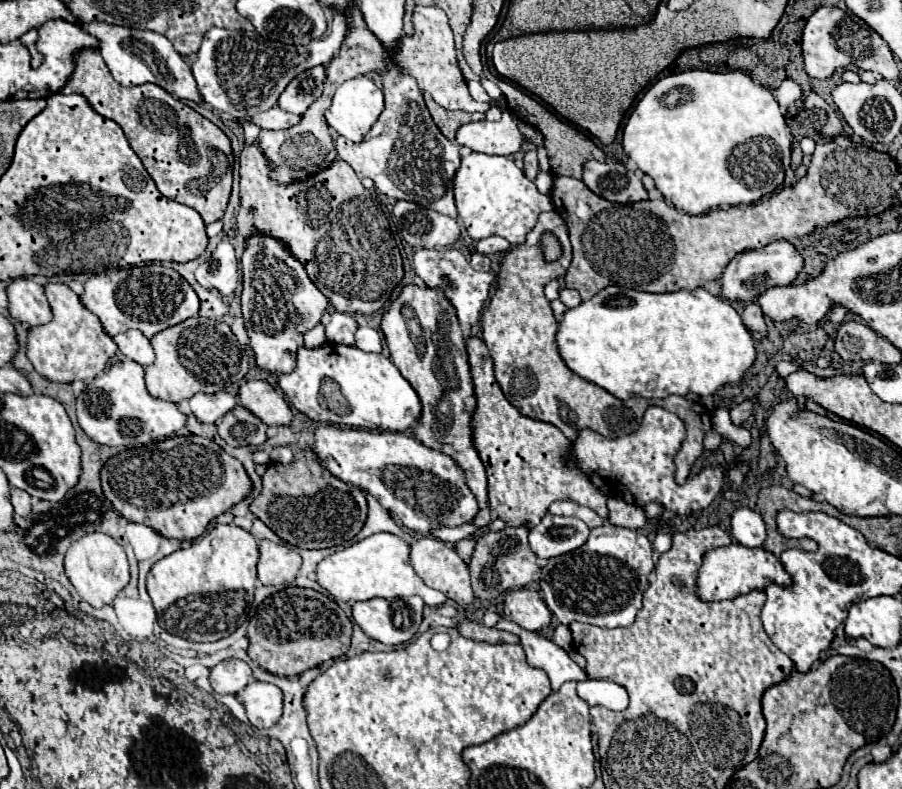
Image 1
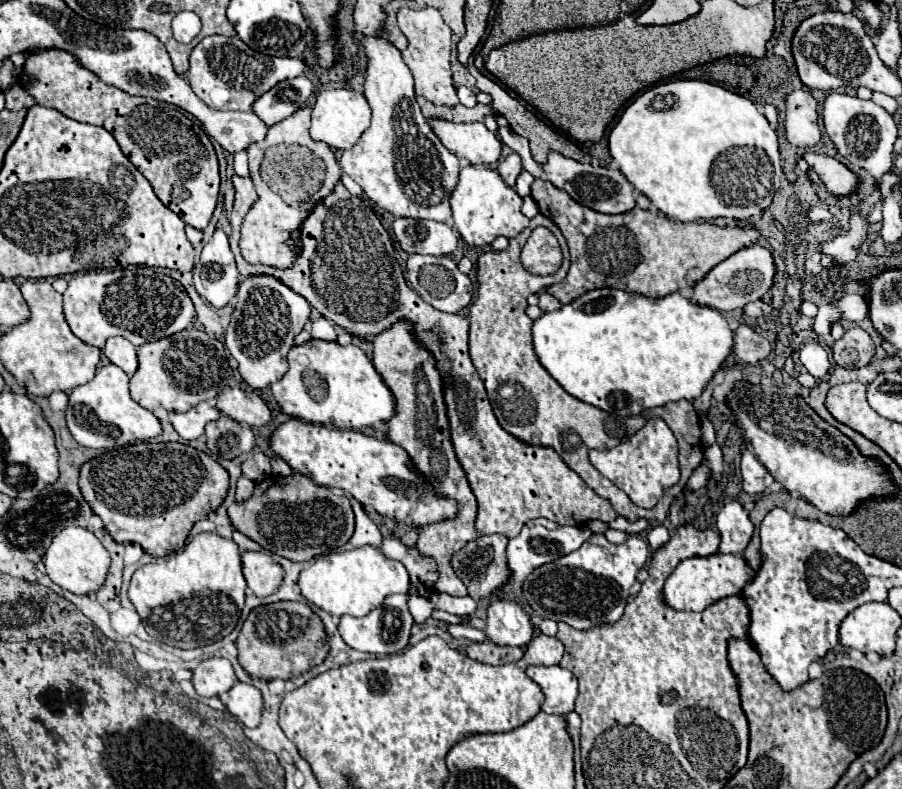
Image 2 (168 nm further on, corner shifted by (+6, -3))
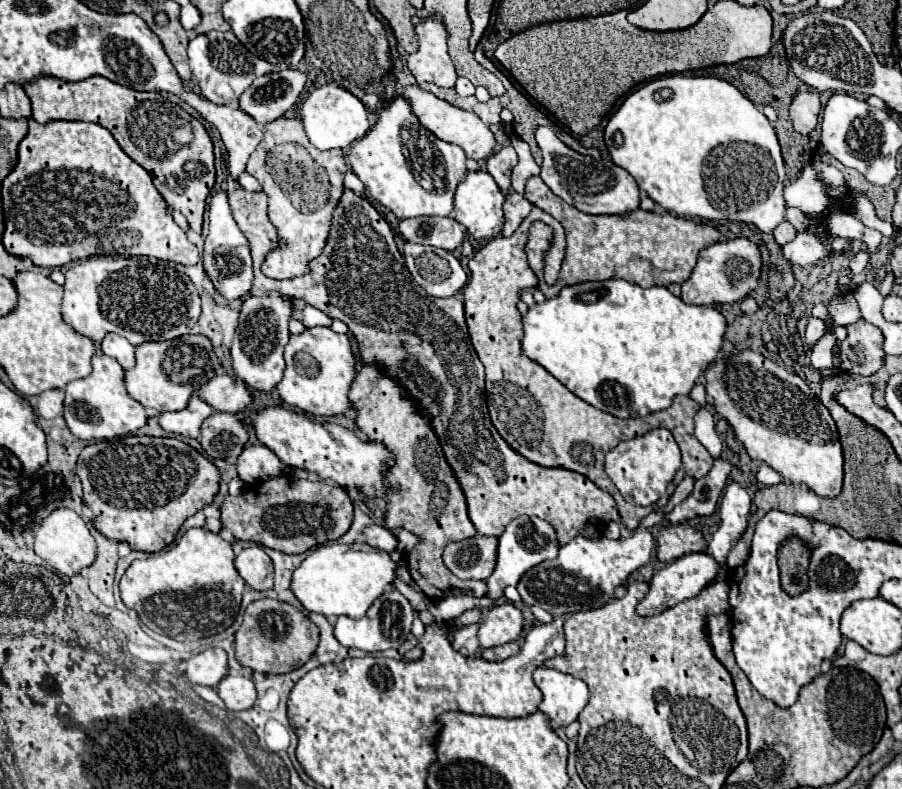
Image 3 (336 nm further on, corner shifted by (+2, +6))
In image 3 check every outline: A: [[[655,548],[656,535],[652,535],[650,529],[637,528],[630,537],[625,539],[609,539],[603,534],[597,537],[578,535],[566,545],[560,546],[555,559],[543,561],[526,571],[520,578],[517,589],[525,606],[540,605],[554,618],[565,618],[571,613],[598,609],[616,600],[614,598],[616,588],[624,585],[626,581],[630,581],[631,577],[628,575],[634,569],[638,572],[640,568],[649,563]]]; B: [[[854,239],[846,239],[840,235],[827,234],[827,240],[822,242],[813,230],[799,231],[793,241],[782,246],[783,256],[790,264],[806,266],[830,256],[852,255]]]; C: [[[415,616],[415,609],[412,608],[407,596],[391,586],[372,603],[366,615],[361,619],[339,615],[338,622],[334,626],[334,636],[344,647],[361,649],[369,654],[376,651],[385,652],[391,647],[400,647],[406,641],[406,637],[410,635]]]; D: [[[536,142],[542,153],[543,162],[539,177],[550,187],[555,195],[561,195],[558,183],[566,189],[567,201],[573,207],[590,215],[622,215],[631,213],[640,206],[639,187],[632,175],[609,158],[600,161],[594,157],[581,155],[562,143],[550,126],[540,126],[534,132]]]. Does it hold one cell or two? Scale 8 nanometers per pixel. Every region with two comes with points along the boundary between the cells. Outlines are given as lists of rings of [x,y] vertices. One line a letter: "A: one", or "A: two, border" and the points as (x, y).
A: one
B: one
C: one
D: one

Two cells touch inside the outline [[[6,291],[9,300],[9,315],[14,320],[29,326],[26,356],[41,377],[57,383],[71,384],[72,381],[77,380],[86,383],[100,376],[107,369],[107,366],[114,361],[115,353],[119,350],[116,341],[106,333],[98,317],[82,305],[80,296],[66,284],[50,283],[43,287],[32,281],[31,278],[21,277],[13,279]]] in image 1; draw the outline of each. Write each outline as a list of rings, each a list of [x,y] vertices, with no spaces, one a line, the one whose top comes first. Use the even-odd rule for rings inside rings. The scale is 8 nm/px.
[[[31,278],[13,279],[7,288],[9,315],[29,327],[45,325],[53,318],[46,292]]]
[[[50,283],[44,286],[46,298],[53,318],[45,325],[29,327],[26,356],[41,377],[57,383],[72,383],[95,379],[115,359],[118,345],[103,328],[94,313],[80,302],[77,295],[66,284]]]

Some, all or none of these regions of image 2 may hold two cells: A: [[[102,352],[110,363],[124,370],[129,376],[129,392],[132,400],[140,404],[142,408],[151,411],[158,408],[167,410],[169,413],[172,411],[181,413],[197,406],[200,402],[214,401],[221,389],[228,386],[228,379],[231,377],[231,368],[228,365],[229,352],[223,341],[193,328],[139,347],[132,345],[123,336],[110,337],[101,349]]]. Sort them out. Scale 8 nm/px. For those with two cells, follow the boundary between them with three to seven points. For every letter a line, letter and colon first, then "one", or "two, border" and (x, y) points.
A: two, border (137, 347), (137, 367), (129, 377)

